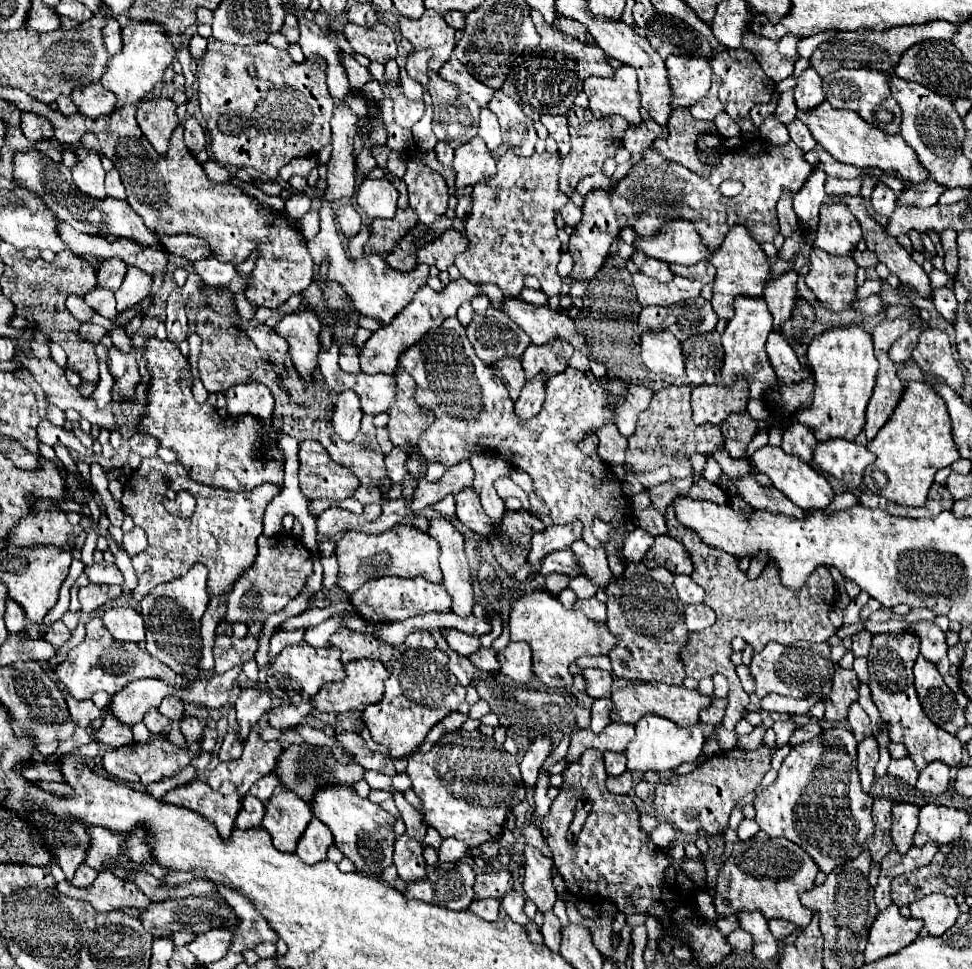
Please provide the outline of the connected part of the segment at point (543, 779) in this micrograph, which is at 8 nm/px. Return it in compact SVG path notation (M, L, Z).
M543 772L543 774L539 776L537 786L535 786L535 814L537 814L535 824L537 824L537 828L541 828L541 822L543 822L543 818L547 816L549 806L551 806L551 800L549 800L549 796L547 796L547 790L545 790L547 784L549 784L549 772Z

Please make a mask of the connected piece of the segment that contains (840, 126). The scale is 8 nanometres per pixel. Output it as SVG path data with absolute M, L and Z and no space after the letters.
M825 100L823 104L819 104L811 112L797 112L797 118L805 126L809 126L815 140L835 160L839 160L843 164L853 164L857 168L871 168L871 170L891 172L891 174L897 174L897 178L901 178L905 182L915 182L915 184L921 184L921 182L925 182L925 178L929 178L929 172L921 166L921 162L917 160L917 154L911 150L911 146L905 144L901 134L891 136L891 134L871 126L869 122L865 122L853 110L837 110L837 108L829 106L829 102Z

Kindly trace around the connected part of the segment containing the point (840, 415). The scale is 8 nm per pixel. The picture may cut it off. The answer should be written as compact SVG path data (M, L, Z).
M839 326L817 336L807 348L807 360L813 370L813 400L807 408L793 414L793 422L809 426L819 442L843 438L853 442L863 430L865 408L875 386L879 362L873 354L873 340L859 326Z

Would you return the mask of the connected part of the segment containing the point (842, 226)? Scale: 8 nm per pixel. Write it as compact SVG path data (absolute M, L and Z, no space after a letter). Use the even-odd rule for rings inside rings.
M845 204L821 206L821 220L815 232L813 248L821 248L827 254L845 256L855 250L861 240L859 222L845 210Z

